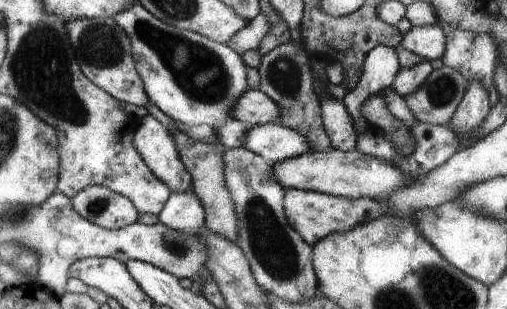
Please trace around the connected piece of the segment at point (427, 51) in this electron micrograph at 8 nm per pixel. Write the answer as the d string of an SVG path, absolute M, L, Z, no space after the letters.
M439 25L412 26L401 39L400 45L433 62L444 55L446 49L445 31Z

